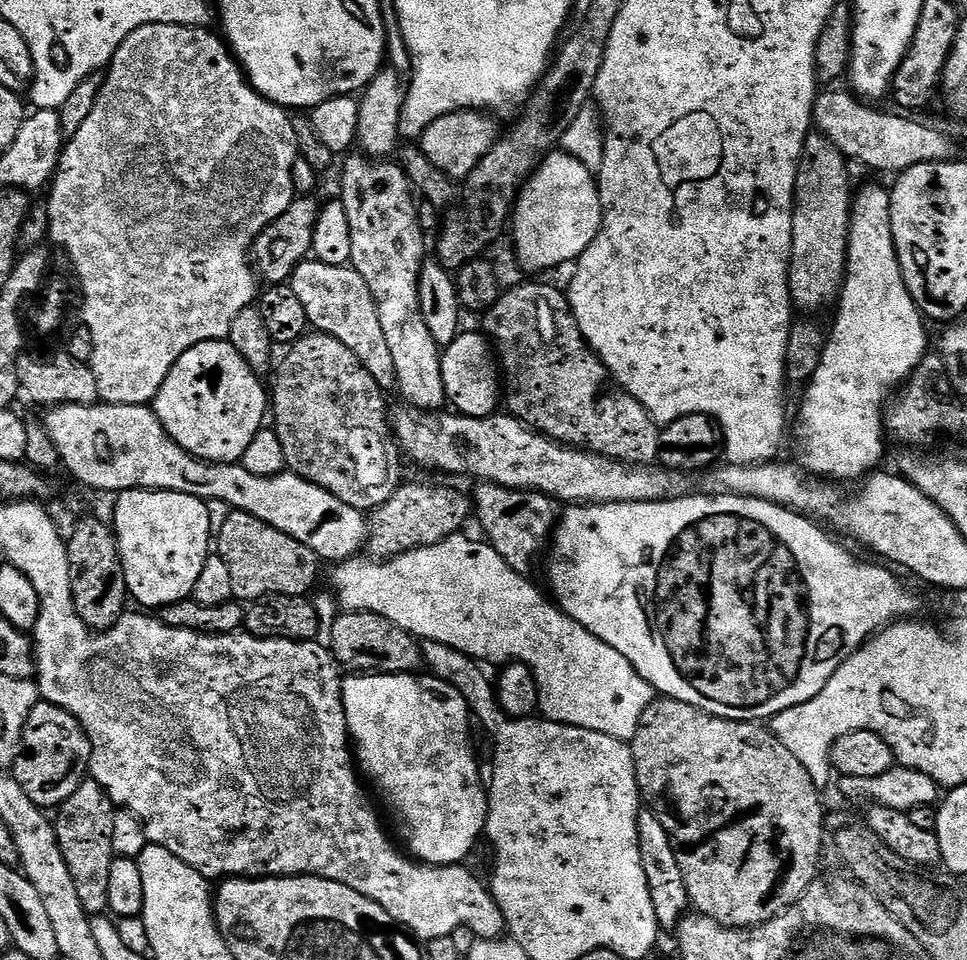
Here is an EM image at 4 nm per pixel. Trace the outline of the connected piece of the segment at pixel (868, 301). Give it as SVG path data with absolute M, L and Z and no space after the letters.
M872 184L869 188L862 189L861 192L859 189L852 205L852 230L848 233L848 266L844 274L844 286L841 288L838 297L840 313L836 316L836 325L833 326L832 332L830 328L830 331L827 333L824 353L820 355L820 361L818 362L818 370L814 370L812 381L803 389L804 401L800 404L800 421L796 424L796 457L794 457L794 460L807 475L813 478L827 478L832 482L856 479L856 481L859 481L861 478L867 477L879 465L876 463L884 456L886 405L889 403L893 393L908 380L909 376L912 375L929 351L928 336L924 333L924 324L926 325L925 317L912 300L912 295L902 278L902 270L896 257L896 247L894 246L892 227L890 226L891 201L892 194L887 187L879 188L878 185Z

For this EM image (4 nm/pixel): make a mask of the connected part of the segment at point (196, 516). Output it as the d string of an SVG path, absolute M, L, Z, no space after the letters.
M132 488L129 492L121 492L117 498L114 521L116 541L120 547L122 566L126 574L128 595L136 600L141 609L159 610L167 604L176 604L180 600L191 597L194 586L198 582L198 574L202 574L202 566L208 561L210 549L208 543L214 540L214 524L208 513L209 505L203 500L181 492L162 492L150 488Z

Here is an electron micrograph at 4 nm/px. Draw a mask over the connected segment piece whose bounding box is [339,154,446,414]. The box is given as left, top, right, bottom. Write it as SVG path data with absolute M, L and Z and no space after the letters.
M349 155L344 164L339 196L350 230L350 264L362 278L366 278L366 286L370 286L374 294L382 334L386 334L386 346L390 346L390 363L396 367L401 394L411 407L436 414L446 404L442 348L434 342L426 318L422 318L418 282L426 253L424 232L420 229L416 204L412 201L412 181L399 163L355 155Z

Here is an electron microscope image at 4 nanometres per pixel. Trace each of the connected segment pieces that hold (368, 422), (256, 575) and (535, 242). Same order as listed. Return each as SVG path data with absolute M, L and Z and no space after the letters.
M305 334L295 344L291 345L287 349L287 352L288 357L281 364L279 361L278 367L275 369L276 390L274 388L270 394L270 412L273 417L276 415L274 431L278 434L278 442L282 442L282 454L284 455L284 463L287 471L297 472L303 480L309 480L314 486L318 486L322 490L334 494L334 498L346 502L346 506L354 506L359 512L368 514L382 507L396 493L396 489L402 483L402 477L400 477L400 456L402 460L402 449L394 435L393 425L390 423L390 412L388 416L387 410L384 409L384 392L380 389L379 384L381 381L377 377L372 376L368 367L345 344L338 342L338 338L334 338L333 336Z
M235 510L227 513L224 525L218 528L218 555L230 566L230 578L237 589L240 588L252 598L267 596L308 596L320 576L322 561L310 550L302 546L290 534L274 530L266 522L245 512Z
M568 152L549 153L520 189L510 212L510 236L516 239L516 256L528 268L556 268L580 259L600 236L604 207L593 169Z

